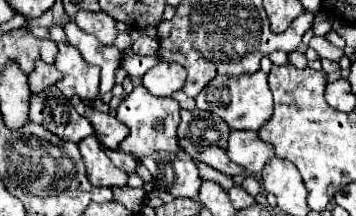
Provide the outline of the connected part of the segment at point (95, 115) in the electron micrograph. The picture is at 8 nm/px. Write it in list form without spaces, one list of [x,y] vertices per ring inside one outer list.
[[[73,96],[71,104],[81,116],[85,116],[91,122],[91,126],[95,128],[95,134],[103,146],[107,146],[111,150],[119,148],[119,144],[125,140],[125,136],[129,132],[129,128],[123,122],[119,122],[113,114],[105,114],[105,112],[91,108],[83,100],[79,100],[79,96]]]

